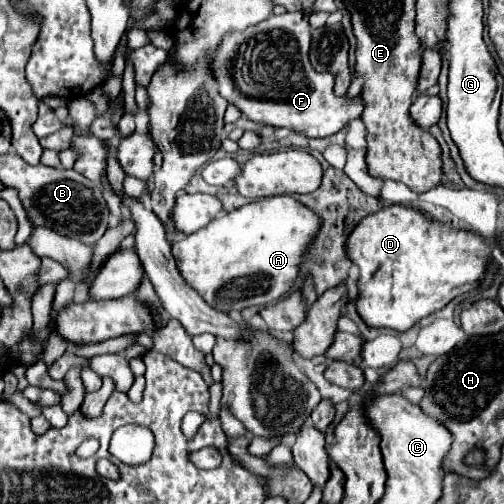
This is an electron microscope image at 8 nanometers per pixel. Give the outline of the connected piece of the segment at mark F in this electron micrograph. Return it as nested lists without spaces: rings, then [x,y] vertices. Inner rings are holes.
[[[287,12],[283,16],[269,16],[267,20],[243,30],[231,32],[223,38],[221,48],[213,54],[213,72],[219,82],[219,94],[229,102],[235,104],[243,116],[253,122],[269,124],[277,128],[289,128],[295,132],[303,132],[311,138],[323,138],[339,132],[349,122],[361,116],[363,112],[363,98],[359,96],[335,96],[335,76],[331,72],[315,72],[309,62],[309,44],[311,44],[311,26],[309,14],[303,12]]]

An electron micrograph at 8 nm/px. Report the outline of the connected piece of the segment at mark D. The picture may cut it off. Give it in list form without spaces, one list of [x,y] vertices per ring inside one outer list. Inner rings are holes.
[[[401,204],[387,206],[375,214],[369,214],[347,238],[347,258],[359,266],[359,294],[355,300],[357,314],[369,328],[391,328],[397,332],[407,332],[421,318],[441,310],[455,296],[475,288],[483,278],[485,264],[491,260],[491,248],[493,246],[477,234],[431,222],[427,216]]]

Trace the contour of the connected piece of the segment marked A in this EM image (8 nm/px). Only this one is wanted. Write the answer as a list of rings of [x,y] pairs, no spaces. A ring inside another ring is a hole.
[[[291,196],[263,198],[233,212],[221,214],[205,228],[173,244],[179,272],[195,292],[221,312],[241,312],[249,306],[267,306],[291,290],[301,254],[319,228],[319,218]]]

